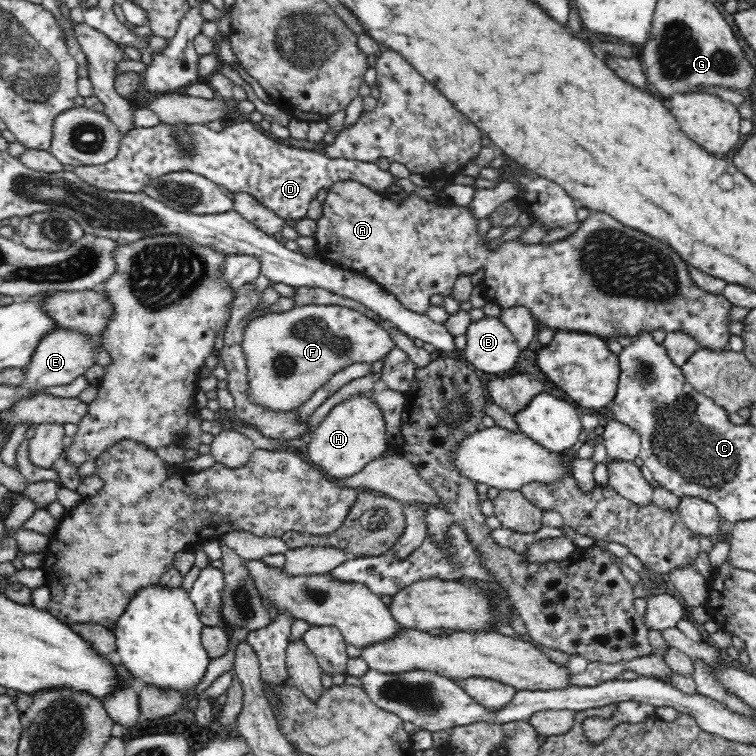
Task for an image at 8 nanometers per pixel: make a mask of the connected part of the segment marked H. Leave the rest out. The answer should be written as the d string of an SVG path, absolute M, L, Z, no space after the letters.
M370 392L352 395L336 405L311 434L306 448L309 460L334 478L348 478L360 472L368 462L382 456L389 446L383 412L371 399Z

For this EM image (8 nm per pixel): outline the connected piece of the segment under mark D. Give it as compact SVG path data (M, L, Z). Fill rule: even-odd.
M250 121L232 124L220 132L210 130L205 124L192 124L184 129L192 141L190 150L183 150L187 145L177 141L173 125L158 123L150 128L134 127L122 135L116 158L98 166L75 167L73 174L100 190L135 193L143 191L154 178L189 171L208 178L230 194L250 194L289 223L306 218L308 204L316 199L318 192L330 191L336 182L355 181L382 192L398 181L372 162L328 158L320 152L281 144L279 140L266 137L260 127Z

